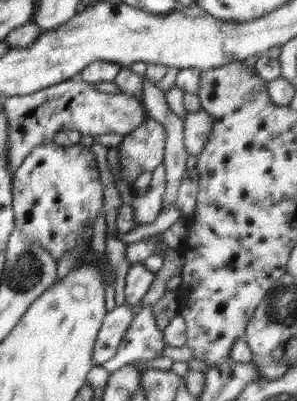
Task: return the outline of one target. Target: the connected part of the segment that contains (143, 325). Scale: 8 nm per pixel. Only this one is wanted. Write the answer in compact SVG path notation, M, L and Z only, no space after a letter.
M152 305L141 307L126 329L116 355L102 363L101 366L112 373L134 361L159 358L162 356L164 347L163 331L158 329L158 325L154 321L154 308Z

